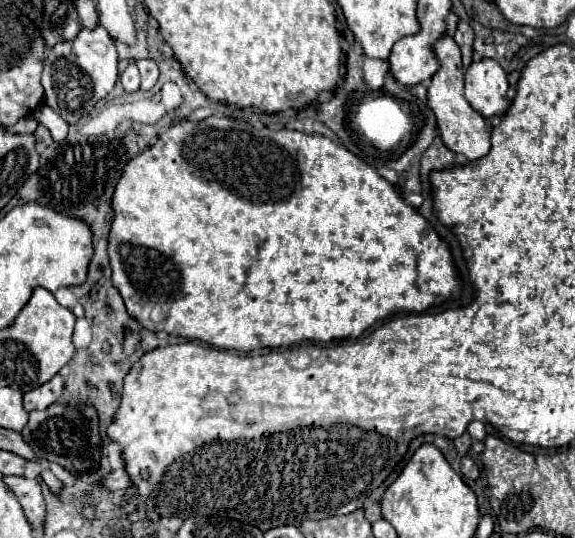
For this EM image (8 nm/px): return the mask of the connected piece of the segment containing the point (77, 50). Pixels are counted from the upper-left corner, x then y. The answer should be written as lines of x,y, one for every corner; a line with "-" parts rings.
98,23
94,29
80,29
72,41
56,43
46,59
42,73
44,103
50,105
66,123
76,123
104,99
118,81
118,51
110,33

